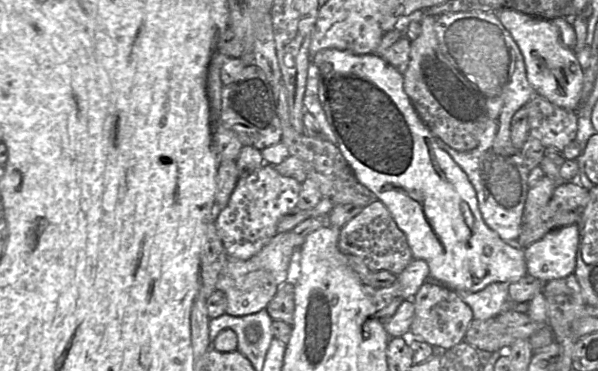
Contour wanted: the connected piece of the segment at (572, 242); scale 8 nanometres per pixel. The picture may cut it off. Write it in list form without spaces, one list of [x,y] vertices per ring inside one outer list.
[[[577,224],[548,232],[524,248],[527,274],[545,283],[572,274],[576,266],[578,241]]]

